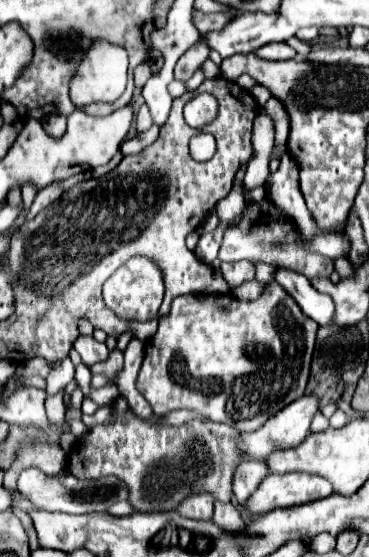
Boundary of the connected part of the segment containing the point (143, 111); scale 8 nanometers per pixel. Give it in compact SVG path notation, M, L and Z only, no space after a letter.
M142 104L142 108L140 108L138 114L136 114L136 128L138 128L138 132L142 132L142 130L146 130L150 124L152 124L150 110L148 110L146 104Z

